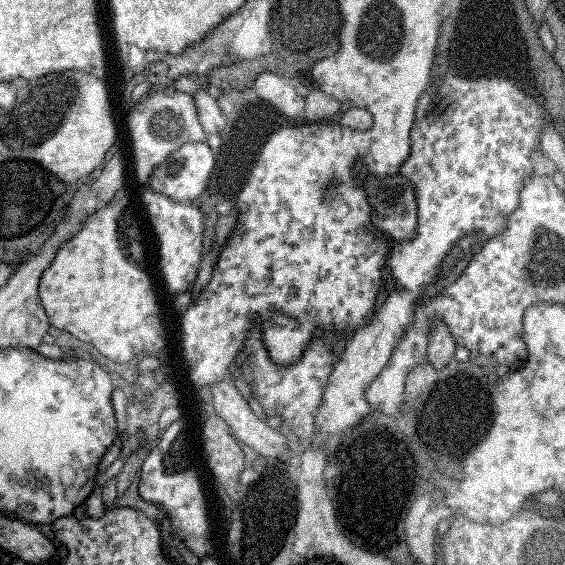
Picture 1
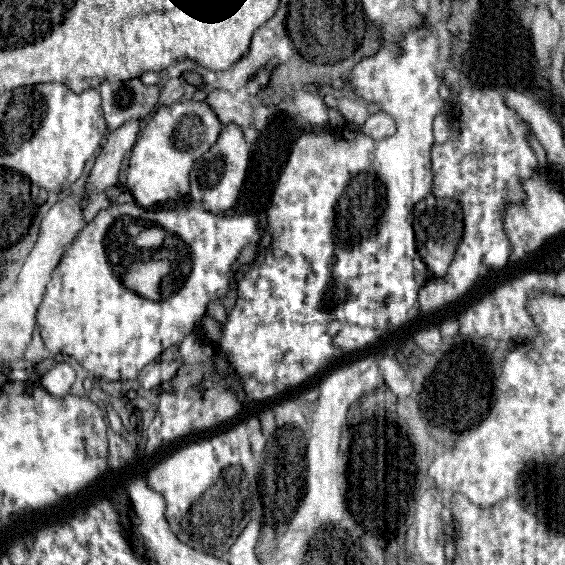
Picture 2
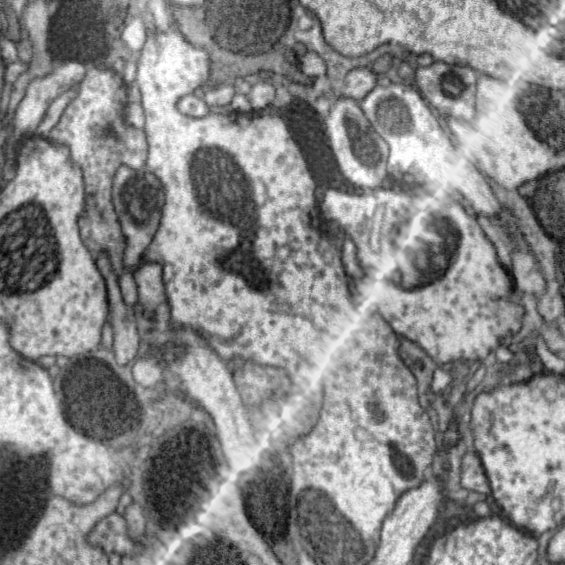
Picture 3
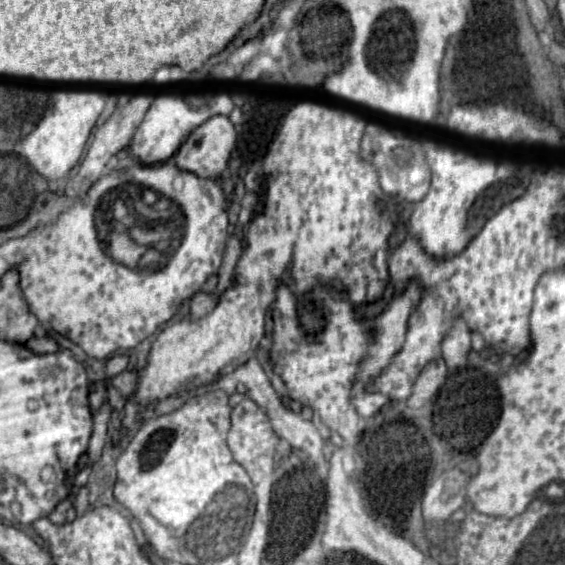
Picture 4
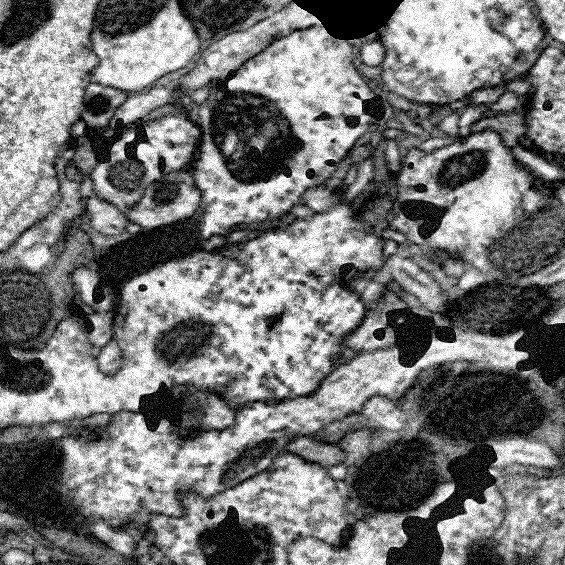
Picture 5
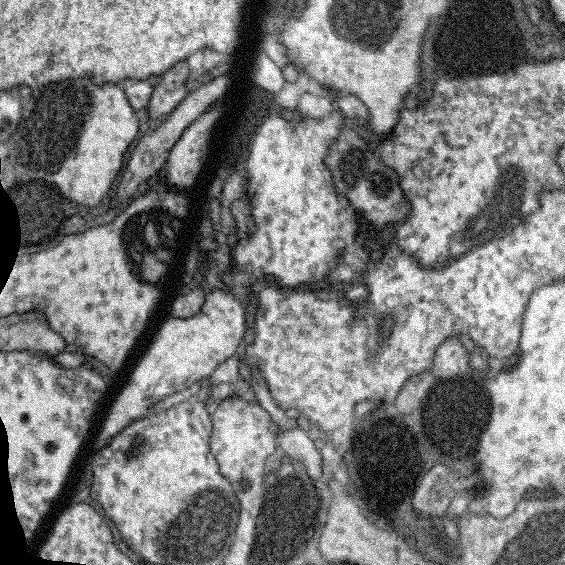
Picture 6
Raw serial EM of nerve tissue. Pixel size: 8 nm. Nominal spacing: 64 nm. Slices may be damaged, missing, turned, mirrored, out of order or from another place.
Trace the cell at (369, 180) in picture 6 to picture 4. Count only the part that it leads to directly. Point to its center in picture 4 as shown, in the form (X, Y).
(396, 157)

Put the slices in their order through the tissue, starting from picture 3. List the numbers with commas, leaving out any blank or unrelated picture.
3, 2, 5, 1, 4, 6

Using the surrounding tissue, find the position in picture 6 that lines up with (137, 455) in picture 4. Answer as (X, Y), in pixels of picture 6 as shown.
(114, 453)

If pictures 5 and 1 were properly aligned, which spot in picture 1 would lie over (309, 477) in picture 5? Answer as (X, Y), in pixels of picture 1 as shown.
(464, 325)

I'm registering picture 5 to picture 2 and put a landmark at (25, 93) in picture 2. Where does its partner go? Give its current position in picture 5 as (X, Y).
(103, 8)

